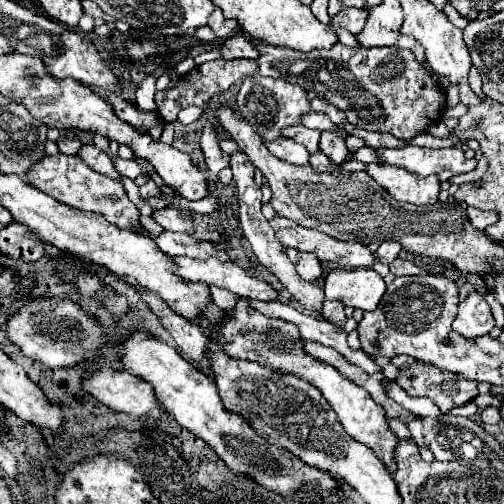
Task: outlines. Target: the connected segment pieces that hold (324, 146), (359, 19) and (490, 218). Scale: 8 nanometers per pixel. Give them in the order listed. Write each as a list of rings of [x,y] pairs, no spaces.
[[[322,132],[320,152],[324,152],[334,164],[346,162],[346,156],[348,156],[348,148],[344,144],[344,138],[338,136],[336,132]]]
[[[344,8],[340,14],[336,14],[330,24],[334,28],[346,28],[348,32],[352,32],[354,36],[358,32],[362,32],[364,24],[366,24],[366,10],[360,10],[360,8]]]
[[[466,208],[466,214],[468,214],[470,224],[478,230],[484,230],[486,226],[494,224],[494,220],[498,220],[496,212],[484,212],[484,210],[478,210],[478,208]]]

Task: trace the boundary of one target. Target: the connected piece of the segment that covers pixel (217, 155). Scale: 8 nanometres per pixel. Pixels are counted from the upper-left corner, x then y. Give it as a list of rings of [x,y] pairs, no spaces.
[[[206,126],[206,130],[204,130],[204,134],[202,134],[200,146],[202,146],[202,152],[204,152],[206,166],[208,166],[208,170],[210,170],[212,174],[218,174],[222,168],[228,166],[230,156],[224,154],[224,152],[220,150],[220,146],[218,146],[218,138],[214,136],[212,130],[208,130],[208,126]]]

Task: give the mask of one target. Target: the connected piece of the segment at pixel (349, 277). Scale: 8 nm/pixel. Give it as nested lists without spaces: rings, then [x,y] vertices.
[[[372,268],[332,270],[324,280],[324,294],[328,300],[338,300],[344,306],[374,310],[386,292],[384,278]]]

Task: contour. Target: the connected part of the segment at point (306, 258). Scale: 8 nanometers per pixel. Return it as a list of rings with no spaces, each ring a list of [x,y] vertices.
[[[286,248],[284,252],[292,260],[292,264],[296,266],[296,272],[298,272],[298,276],[302,280],[312,282],[312,280],[316,280],[316,278],[322,276],[322,264],[320,264],[320,260],[314,254],[300,252],[300,250],[290,250],[290,248]]]

